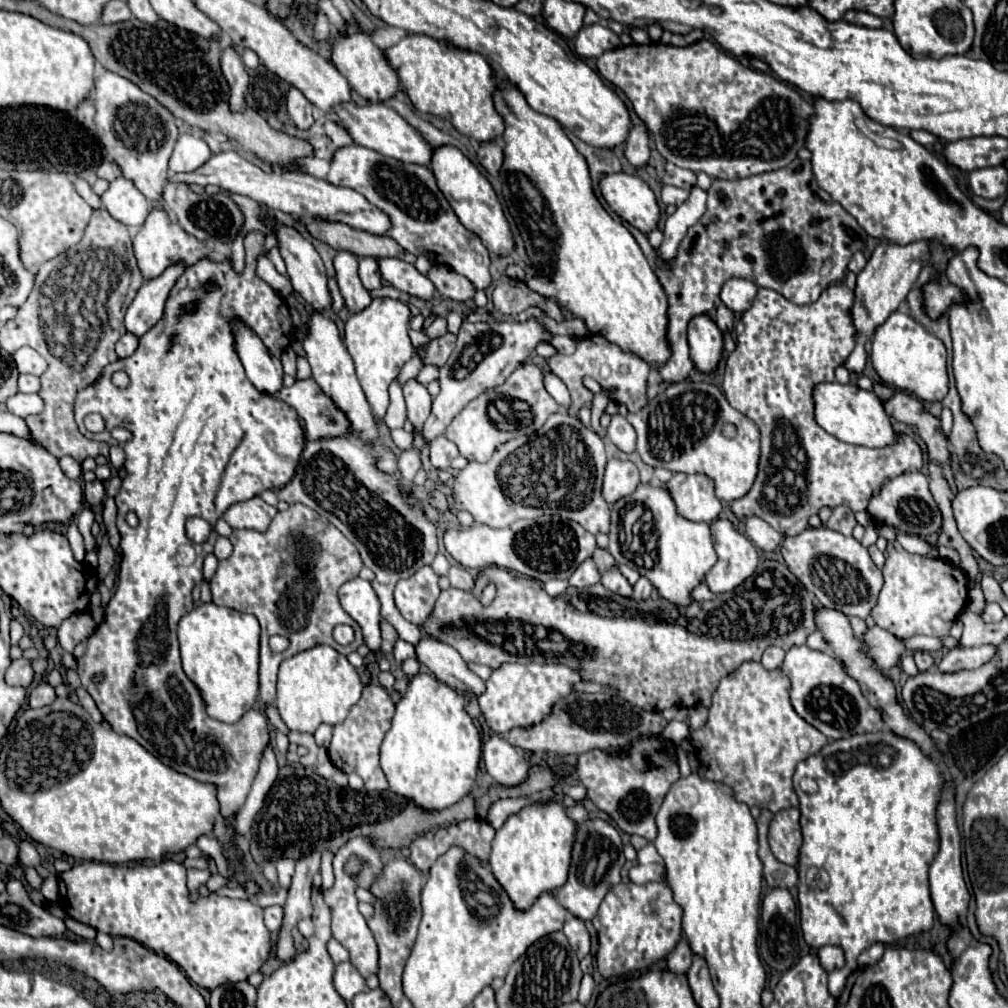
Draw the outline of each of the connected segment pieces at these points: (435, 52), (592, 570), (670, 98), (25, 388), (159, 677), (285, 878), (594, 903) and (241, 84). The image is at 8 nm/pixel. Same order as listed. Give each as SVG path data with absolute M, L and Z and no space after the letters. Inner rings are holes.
M410 33L396 45L388 47L384 55L388 65L398 73L400 83L418 111L450 121L460 133L482 143L502 135L504 121L492 103L496 75L480 53L458 49L448 41L432 39L428 35Z
M586 559L584 563L580 563L578 569L570 577L570 585L576 587L576 589L590 587L590 585L594 585L598 581L600 581L600 571L598 571L598 567L594 565L592 559Z
M698 41L690 47L672 47L672 45L664 45L664 43L652 43L652 45L628 45L628 47L618 47L618 49L612 49L612 51L606 51L602 57L598 57L596 61L596 67L598 67L598 73L608 81L612 83L614 87L618 87L620 91L626 93L626 97L630 99L636 115L646 121L650 133L652 133L652 139L656 143L656 149L660 151L660 155L678 165L678 167L684 167L684 169L690 169L694 173L706 173L714 179L738 179L738 177L750 177L750 175L758 175L758 173L766 173L766 171L774 171L774 169L782 169L786 167L790 161L794 161L798 157L798 149L804 147L804 141L806 141L806 129L808 129L808 123L806 119L810 117L810 103L798 95L790 85L774 79L772 75L764 75L760 71L754 71L750 67L744 67L742 63L738 63L732 55L728 55L726 51L722 51L720 47L716 47L712 41Z
M20 375L18 387L22 393L38 393L40 391L40 379L36 375Z
M250 231L244 235L246 267L242 273L236 273L232 269L230 259L222 263L200 259L196 265L186 269L186 273L178 279L178 285L174 285L174 289L170 292L162 319L140 337L140 345L134 351L134 355L110 363L102 371L96 383L92 383L90 387L78 393L76 405L74 405L76 423L88 439L106 441L108 445L114 445L114 439L110 437L110 431L114 427L124 427L132 433L132 439L126 445L124 443L120 445L126 453L126 463L124 463L126 477L116 495L118 531L120 531L120 549L122 549L118 583L110 599L110 605L106 609L104 621L98 625L96 633L88 639L86 655L78 659L78 675L80 675L82 687L92 695L98 709L104 713L106 721L112 725L116 733L124 733L132 737L146 751L156 755L164 765L172 767L174 771L184 773L202 783L216 785L220 813L224 819L236 815L236 811L244 805L248 797L252 781L258 773L258 761L262 757L266 743L270 741L268 721L256 709L250 709L238 723L232 723L232 725L214 721L208 717L206 703L200 695L200 689L182 671L176 627L180 617L186 615L192 605L192 587L202 579L202 561L208 553L212 553L214 543L218 539L218 533L214 531L214 525L218 521L216 509L222 515L234 503L252 499L266 489L284 487L294 477L294 469L298 465L298 459L302 455L304 441L306 441L298 413L290 409L290 405L280 403L278 399L266 397L258 393L254 385L250 385L250 381L246 379L244 367L240 363L240 357L236 353L232 331L230 331L232 321L238 319L246 323L270 353L278 358L290 345L290 339L292 339L290 309L286 301L266 281L262 281L256 275L256 259L264 247L264 239L266 235L260 231ZM116 371L128 373L130 385L126 389L118 389L112 383L112 373ZM88 413L100 413L104 417L106 427L102 433L90 433L84 427L84 417ZM128 511L136 511L140 519L140 525L136 529L130 527L124 519ZM188 517L202 517L212 525L212 535L206 543L196 545L186 537L184 523ZM186 547L192 547L196 553L196 559L192 561L192 565L180 563L180 551ZM96 673L104 673L104 681L100 685L92 683L92 675Z
M280 857L276 861L276 869L278 869L278 877L280 877L280 887L290 887L290 879L294 875L295 860L290 857Z
M588 819L586 823L578 823L578 837L572 849L572 863L568 881L554 891L556 901L570 911L574 917L588 921L594 919L604 895L616 883L620 883L620 869L626 863L622 853L622 839L618 831L602 819Z
M226 47L222 51L220 57L220 65L222 65L222 73L232 89L232 97L230 97L230 109L244 109L244 95L248 89L248 73L244 69L242 57L234 47Z

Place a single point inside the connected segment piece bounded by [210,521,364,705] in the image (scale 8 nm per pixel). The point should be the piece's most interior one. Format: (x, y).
(287, 598)

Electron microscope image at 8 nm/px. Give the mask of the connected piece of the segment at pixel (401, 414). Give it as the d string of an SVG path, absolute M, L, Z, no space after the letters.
M394 379L390 383L390 407L386 411L384 423L394 429L394 427L402 427L406 421L406 403L402 397L402 387L398 383L398 379Z

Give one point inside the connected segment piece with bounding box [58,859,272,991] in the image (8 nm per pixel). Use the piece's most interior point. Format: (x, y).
(214, 939)

